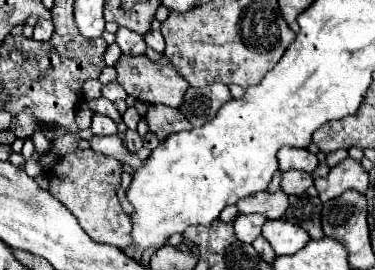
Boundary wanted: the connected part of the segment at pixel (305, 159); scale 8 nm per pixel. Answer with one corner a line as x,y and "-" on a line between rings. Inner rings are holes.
282,147
278,151
278,165
280,171
300,169
306,173
312,173
318,167
316,155
312,155
308,149
296,149
296,147

